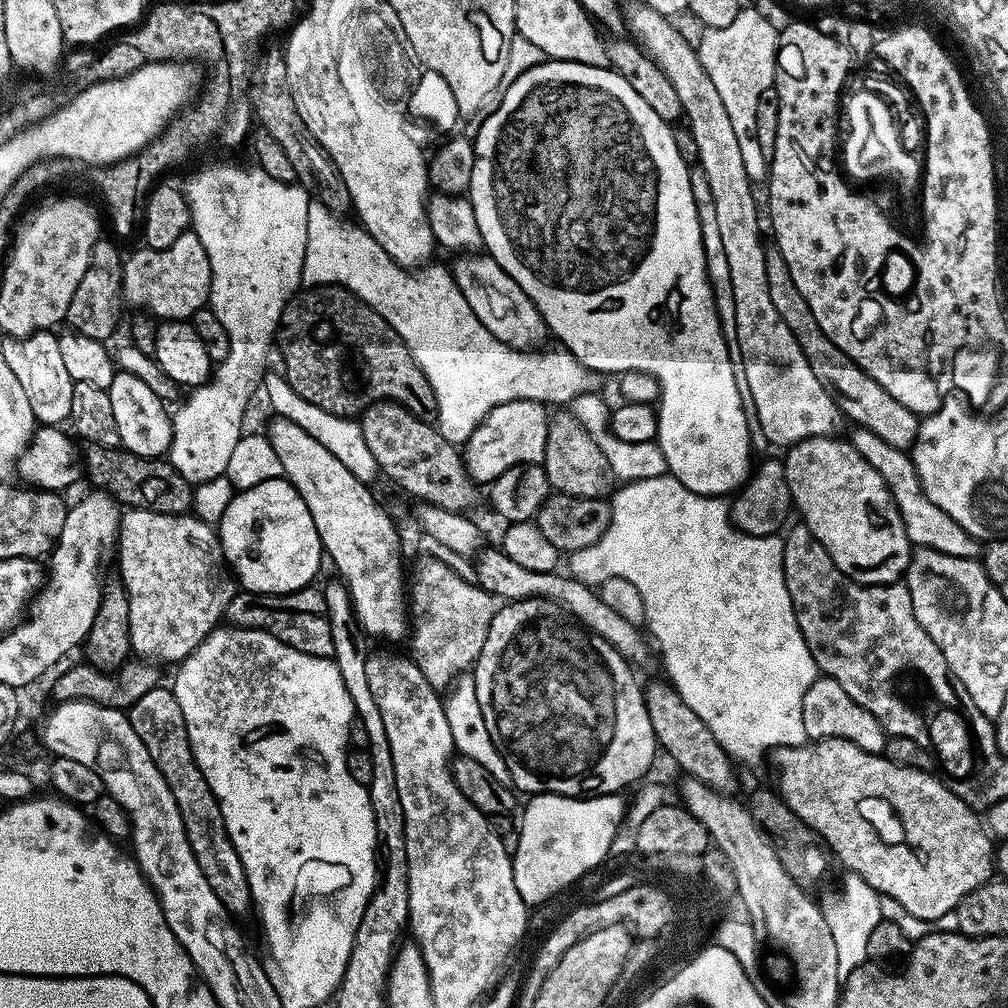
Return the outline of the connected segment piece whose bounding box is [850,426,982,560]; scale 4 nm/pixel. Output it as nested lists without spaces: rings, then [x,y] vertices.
[[[857,427],[855,431],[856,433],[850,436],[850,442],[856,447],[858,454],[862,454],[862,458],[866,458],[866,462],[870,462],[870,466],[874,466],[878,474],[882,474],[882,482],[886,482],[888,493],[892,495],[892,500],[900,512],[908,543],[918,548],[933,548],[942,554],[954,554],[954,558],[977,559],[982,552],[981,541],[962,530],[962,526],[958,526],[958,522],[954,522],[954,518],[950,518],[946,510],[934,506],[934,502],[926,498],[911,455],[903,448],[890,446],[890,442],[882,442],[878,434],[866,427]]]

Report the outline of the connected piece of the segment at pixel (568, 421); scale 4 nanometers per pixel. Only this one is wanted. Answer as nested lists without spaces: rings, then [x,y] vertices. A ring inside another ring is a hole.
[[[558,410],[551,415],[543,466],[548,475],[549,485],[557,493],[565,496],[604,498],[613,491],[614,477],[610,470],[610,462],[606,462],[606,454],[602,454],[598,442],[590,438],[582,422],[578,422],[571,411]]]

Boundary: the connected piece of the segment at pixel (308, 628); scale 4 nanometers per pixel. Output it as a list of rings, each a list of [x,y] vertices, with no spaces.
[[[309,586],[299,588],[296,592],[278,592],[275,594],[237,591],[236,596],[230,598],[230,606],[226,606],[224,620],[237,628],[253,628],[274,634],[282,642],[294,646],[294,650],[302,650],[302,654],[334,657],[334,642],[330,634],[330,614],[327,612],[326,598],[319,587],[316,589],[316,586]]]

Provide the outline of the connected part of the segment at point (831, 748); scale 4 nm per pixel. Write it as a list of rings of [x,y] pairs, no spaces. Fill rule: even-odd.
[[[826,738],[825,740],[813,740],[802,744],[796,744],[793,748],[774,748],[770,753],[772,768],[776,771],[775,787],[778,789],[781,799],[788,804],[790,810],[794,812],[812,829],[817,837],[820,836],[826,843],[832,847],[832,852],[848,867],[847,871],[853,876],[861,876],[871,888],[873,888],[881,897],[889,896],[898,902],[917,922],[932,920],[939,922],[942,917],[955,913],[958,902],[970,894],[979,884],[986,884],[994,876],[994,840],[986,831],[985,825],[978,817],[977,809],[972,808],[962,798],[958,798],[947,788],[939,775],[932,772],[923,772],[913,768],[903,768],[894,762],[890,762],[883,754],[867,752],[854,742],[843,740],[842,738]]]

